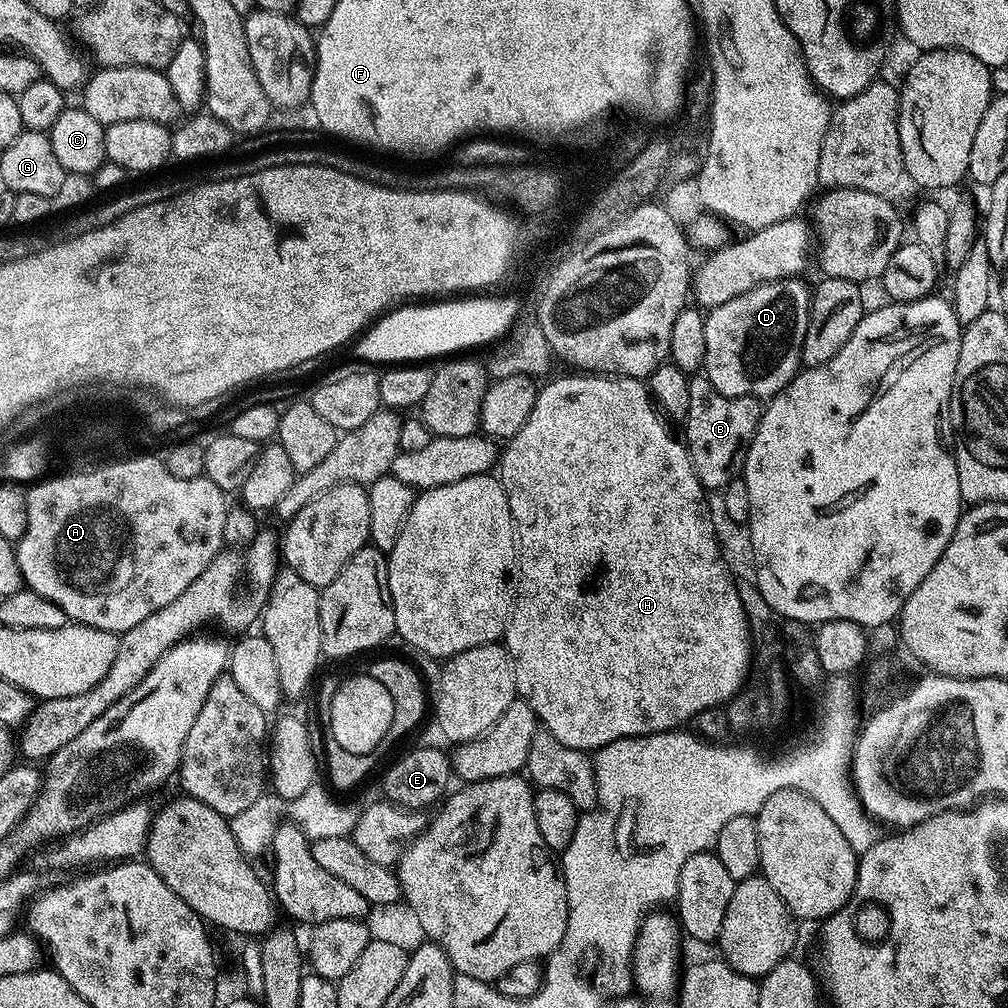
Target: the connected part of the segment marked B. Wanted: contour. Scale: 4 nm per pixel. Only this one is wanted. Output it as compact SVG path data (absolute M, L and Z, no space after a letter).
M696 374L688 381L690 386L690 410L682 421L683 443L688 450L688 463L699 475L706 490L722 490L744 471L750 442L758 430L762 404L755 396L727 396L714 386L708 377Z

